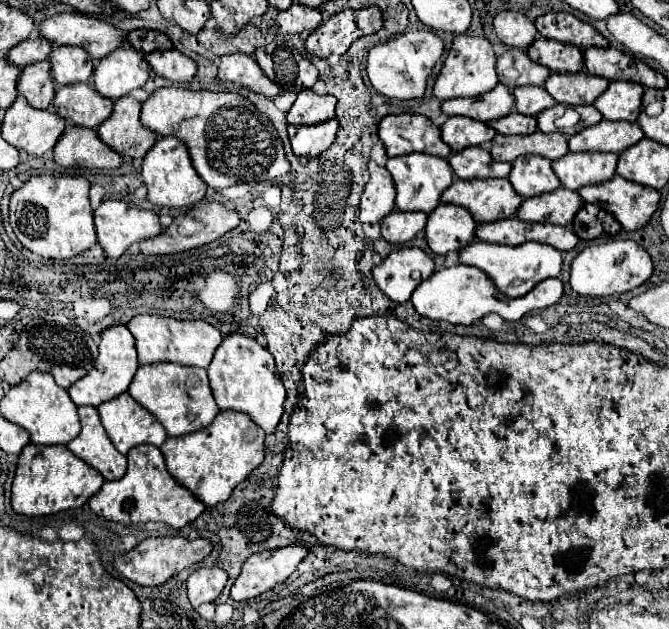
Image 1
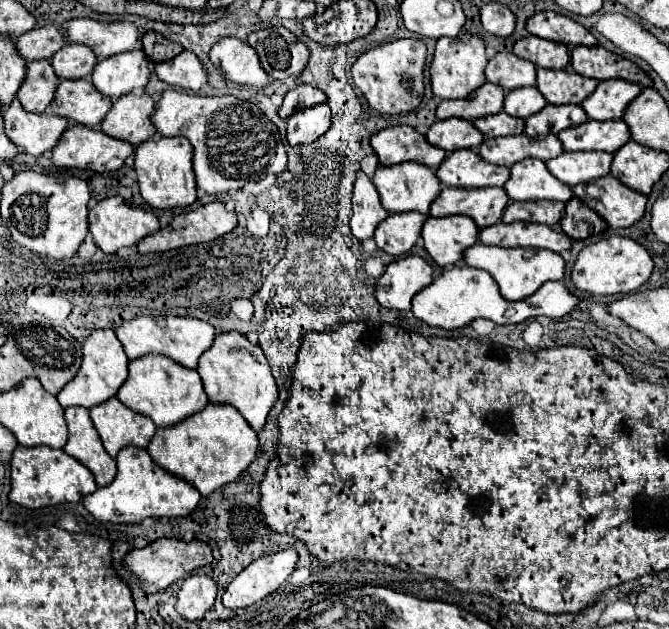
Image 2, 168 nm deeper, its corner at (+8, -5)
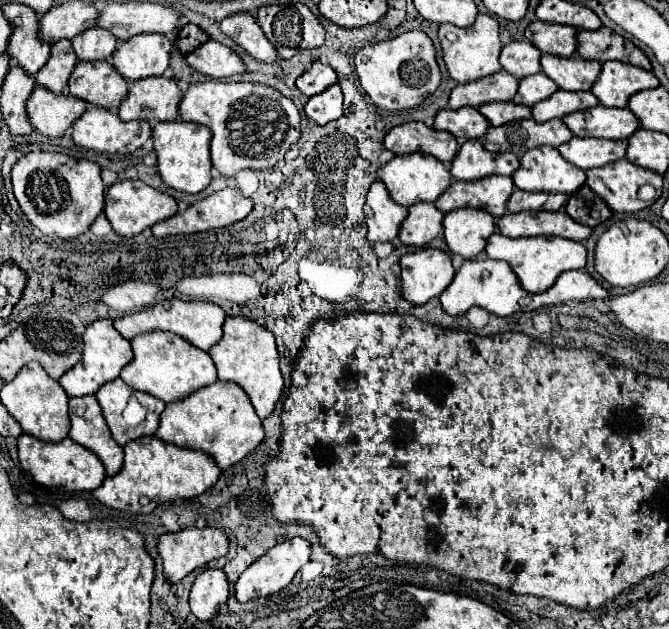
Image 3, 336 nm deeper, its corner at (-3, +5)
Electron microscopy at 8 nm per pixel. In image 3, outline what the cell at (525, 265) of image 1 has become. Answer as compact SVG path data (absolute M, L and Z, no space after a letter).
M500 232L492 234L486 246L488 258L506 260L512 270L516 272L520 284L530 294L540 294L548 290L556 278L562 272L568 270L580 270L586 266L586 248L580 242L572 242L568 238L546 238L546 236L534 236L534 238L506 238Z

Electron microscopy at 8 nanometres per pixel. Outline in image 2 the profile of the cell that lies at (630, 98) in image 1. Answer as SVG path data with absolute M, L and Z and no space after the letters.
M605 80L599 82L595 92L583 100L583 110L591 120L619 120L625 108L639 96L643 88L625 80Z

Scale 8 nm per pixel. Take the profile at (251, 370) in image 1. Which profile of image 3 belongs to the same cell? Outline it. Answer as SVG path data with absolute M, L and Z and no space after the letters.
M228 316L224 320L224 336L218 344L210 348L210 356L218 368L218 380L226 382L232 380L244 388L244 392L250 396L254 410L260 420L272 414L276 402L282 396L284 380L278 368L278 350L274 342L274 334L266 328L262 328L258 322L248 320L244 316Z

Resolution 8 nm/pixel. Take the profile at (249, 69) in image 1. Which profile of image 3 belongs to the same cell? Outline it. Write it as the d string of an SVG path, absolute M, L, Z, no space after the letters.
M236 12L226 16L220 22L220 28L226 36L230 36L238 46L242 46L252 58L260 62L274 62L276 50L264 36L256 18L250 12Z

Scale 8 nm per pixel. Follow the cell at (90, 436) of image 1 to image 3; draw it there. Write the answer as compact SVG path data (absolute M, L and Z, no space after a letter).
M80 396L70 398L68 406L70 406L68 438L72 438L76 444L84 448L90 448L102 460L108 476L120 472L124 452L122 446L114 442L102 416L102 410L98 406L98 400L94 396Z

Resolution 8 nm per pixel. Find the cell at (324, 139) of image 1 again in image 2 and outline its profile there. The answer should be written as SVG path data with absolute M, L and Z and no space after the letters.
M327 104L301 110L287 118L287 140L291 146L311 144L321 138L331 126L331 110Z

